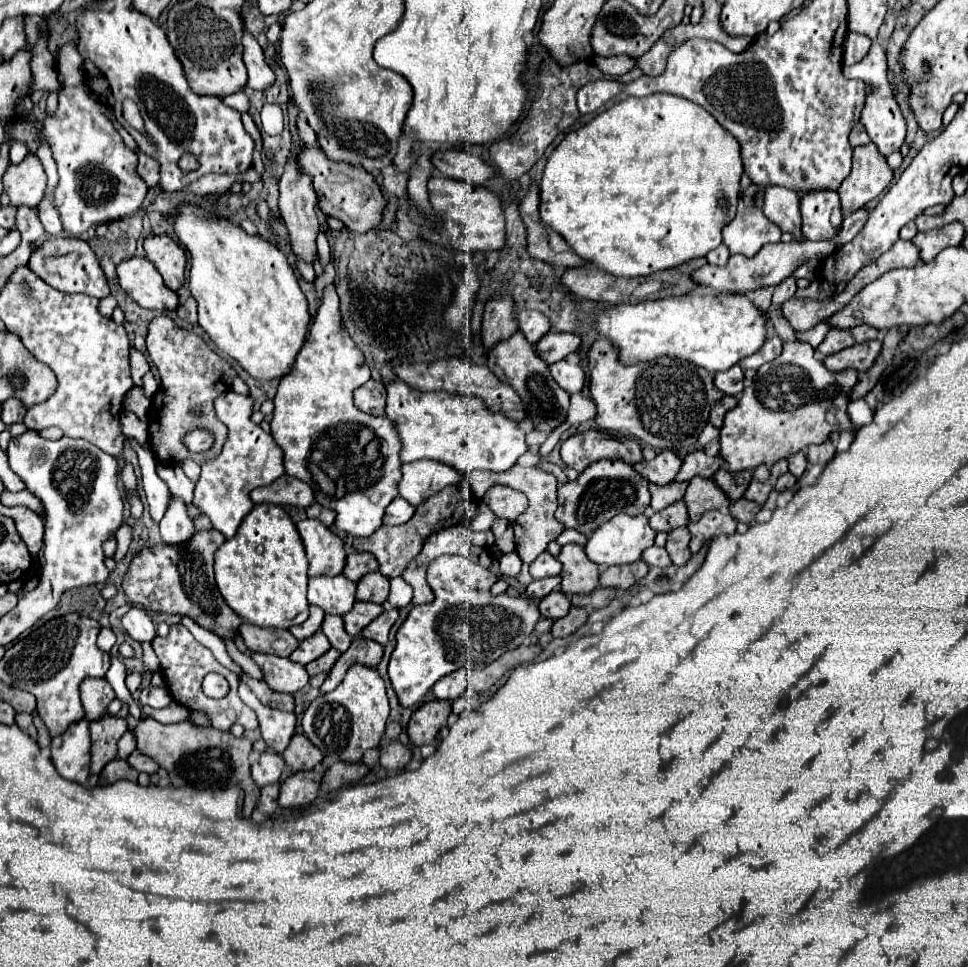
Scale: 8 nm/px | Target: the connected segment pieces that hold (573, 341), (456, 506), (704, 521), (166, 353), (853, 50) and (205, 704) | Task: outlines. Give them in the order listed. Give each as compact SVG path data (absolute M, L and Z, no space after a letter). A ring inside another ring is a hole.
M548 332L538 344L536 352L544 362L554 364L560 360L566 360L568 354L576 352L580 348L582 340L578 334L568 334L568 332Z
M464 480L460 484L444 488L440 494L436 494L436 496L428 498L424 504L420 504L416 508L416 514L410 518L410 522L406 522L402 526L380 526L372 536L354 538L354 550L374 554L380 564L380 572L386 578L396 578L396 576L402 576L408 562L418 556L418 552L424 546L424 540L430 534L434 534L442 528L448 528L448 526L470 522L476 514L478 514L478 502L476 502L468 482Z
M710 510L706 512L698 522L688 524L688 530L692 534L690 540L690 550L692 554L696 554L700 550L700 546L710 540L714 534L734 534L736 532L736 520L722 512L722 510Z
M158 316L152 320L148 328L146 348L160 372L160 390L154 394L148 412L150 446L154 450L156 460L164 464L178 464L184 458L192 458L198 464L214 460L226 442L228 428L216 418L212 400L230 388L236 372L224 358L212 352L198 334L178 328L168 316ZM196 426L212 430L216 438L214 446L208 452L192 454L182 444L184 434Z
M850 32L844 42L844 64L850 66L850 64L860 62L868 54L868 48L870 48L870 42L866 36Z
M172 624L172 626L170 626L170 634L168 634L166 638L156 638L156 640L152 642L152 648L154 648L156 656L160 658L160 670L162 670L162 674L164 674L166 686L170 688L172 696L176 698L176 702L180 702L182 706L186 706L188 710L200 710L200 712L204 712L204 714L210 718L212 726L218 728L218 730L230 730L230 726L236 724L236 722L242 724L244 730L254 730L254 728L258 728L258 716L254 714L252 708L248 708L248 706L238 698L238 676L236 676L234 672L230 672L228 668L224 668L224 666L212 656L212 652L210 652L206 646L202 646L200 642L196 642L196 638L190 634L190 630L188 630L186 626L182 626L182 624ZM208 672L218 672L218 674L222 674L222 676L228 680L230 692L228 692L224 698L214 700L214 698L208 698L208 696L202 692L202 678L204 678ZM228 708L238 714L236 720L230 720L230 718L228 718L228 714L226 714Z

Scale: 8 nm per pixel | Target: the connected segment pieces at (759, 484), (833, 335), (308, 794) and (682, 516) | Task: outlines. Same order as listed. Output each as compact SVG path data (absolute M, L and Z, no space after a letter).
M754 474L754 478L752 478L752 482L750 482L744 498L746 500L752 500L756 504L764 504L766 498L768 498L768 494L770 494L770 490L772 490L772 484L768 480L762 480L762 478L758 478Z
M828 330L824 342L818 346L818 352L822 356L830 356L830 354L840 352L844 348L850 348L854 344L856 344L856 340L850 330Z
M316 770L296 772L288 776L280 786L278 804L282 808L302 808L312 804L318 794L320 780L322 780L322 774L318 774Z
M682 500L670 504L668 508L664 508L660 512L654 512L650 516L650 526L656 532L670 532L670 530L674 530L678 526L686 526L686 524L688 524L688 510Z

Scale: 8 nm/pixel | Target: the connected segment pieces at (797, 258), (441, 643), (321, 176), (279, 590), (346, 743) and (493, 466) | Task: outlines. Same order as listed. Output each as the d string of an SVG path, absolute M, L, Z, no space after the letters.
M860 208L854 214L850 214L848 218L844 218L842 230L838 232L838 236L834 240L828 240L828 242L810 242L810 240L806 240L806 242L788 242L788 244L782 244L782 242L766 244L754 258L746 258L742 254L734 254L734 256L730 256L726 266L710 266L710 264L706 264L700 270L696 270L692 274L692 278L698 284L712 286L718 292L738 292L738 294L744 294L744 292L750 292L750 290L758 290L758 288L766 288L766 286L778 286L798 266L806 264L808 260L818 260L820 256L826 258L826 256L834 254L840 246L850 242L858 234L858 230L864 226L866 218L868 218L868 212L864 208Z
M440 556L428 566L428 584L432 588L434 602L414 606L396 632L396 646L388 664L388 676L390 682L398 694L398 700L402 706L414 706L442 676L468 666L486 666L494 660L498 660L504 652L518 648L522 642L530 638L534 632L534 626L540 618L538 606L520 596L492 596L490 588L494 584L494 574L488 568L482 568L480 564L464 558L464 556Z
M300 148L298 164L304 172L308 172L314 178L314 190L318 194L320 208L324 214L342 220L344 226L356 234L364 234L366 230L372 230L380 224L386 198L380 186L374 182L372 174L368 174L364 168L346 162L332 162L318 148Z
M256 504L238 532L216 550L214 570L222 598L242 620L262 628L290 628L308 618L308 560L300 534L284 508Z
M354 664L342 684L328 694L322 694L310 702L302 714L302 728L306 738L318 746L332 760L358 762L362 754L376 748L382 740L390 708L386 698L386 686L374 668Z
M394 380L386 386L388 400L386 400L386 416L394 422L400 438L402 438L402 462L414 462L422 458L432 458L452 466L458 472L472 472L472 470L490 470L490 472L504 472L516 464L516 460L528 450L524 442L524 432L520 430L518 422L506 418L502 412L492 412L480 398L476 396L452 396L446 392L420 392L408 388L402 380Z

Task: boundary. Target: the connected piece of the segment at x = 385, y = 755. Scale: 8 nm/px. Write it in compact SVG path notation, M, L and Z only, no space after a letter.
M390 742L388 746L380 748L380 766L386 770L404 770L410 758L412 758L410 748L400 742Z

